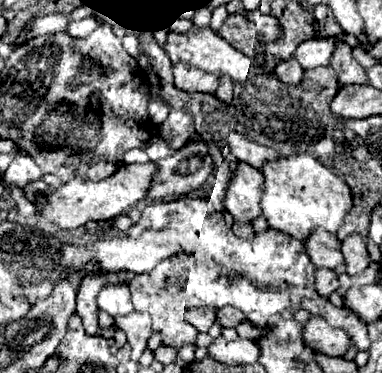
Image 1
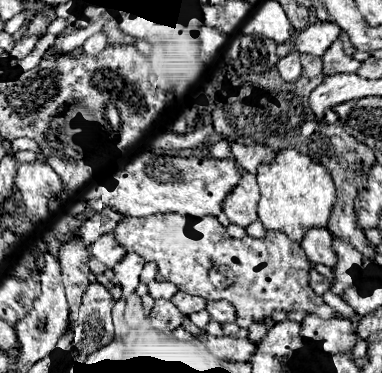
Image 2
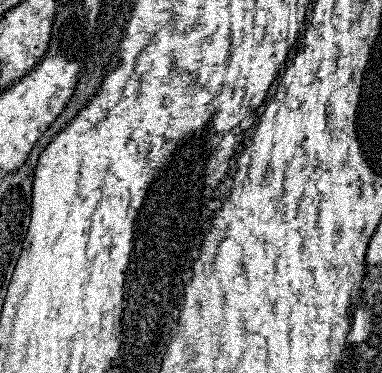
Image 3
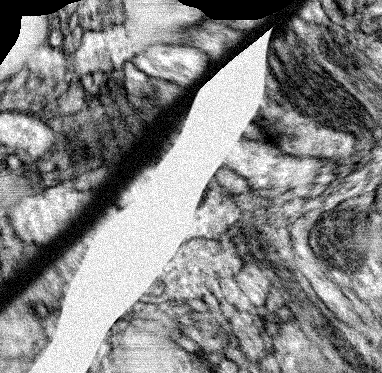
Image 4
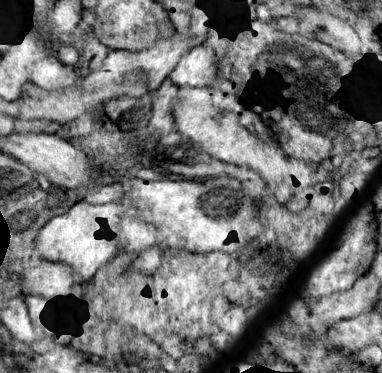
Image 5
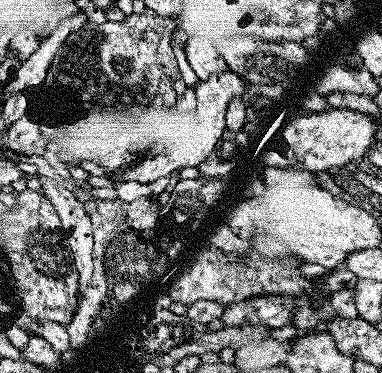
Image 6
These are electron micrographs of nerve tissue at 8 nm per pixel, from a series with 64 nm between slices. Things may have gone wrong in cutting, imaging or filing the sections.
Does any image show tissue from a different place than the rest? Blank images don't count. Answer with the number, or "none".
3

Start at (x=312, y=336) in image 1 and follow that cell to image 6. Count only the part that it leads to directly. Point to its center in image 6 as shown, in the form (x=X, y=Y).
(x=362, y=341)

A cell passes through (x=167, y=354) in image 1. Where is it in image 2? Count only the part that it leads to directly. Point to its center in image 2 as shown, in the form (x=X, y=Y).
(x=158, y=290)

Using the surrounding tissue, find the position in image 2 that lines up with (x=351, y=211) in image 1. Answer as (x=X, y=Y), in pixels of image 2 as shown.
(x=331, y=201)

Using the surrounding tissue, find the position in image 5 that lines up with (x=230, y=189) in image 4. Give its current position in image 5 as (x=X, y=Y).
(x=262, y=203)

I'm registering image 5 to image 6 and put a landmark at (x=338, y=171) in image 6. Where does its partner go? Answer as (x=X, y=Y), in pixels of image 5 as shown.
(x=58, y=189)

